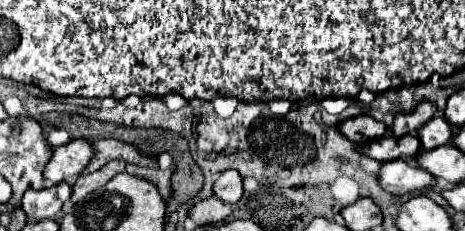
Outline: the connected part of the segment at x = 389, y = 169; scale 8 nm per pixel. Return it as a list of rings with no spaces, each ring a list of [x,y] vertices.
[[[405,160],[383,162],[381,170],[377,172],[377,180],[381,188],[385,188],[385,192],[389,194],[407,194],[413,190],[431,188],[435,184],[433,176],[417,166],[411,166]]]

